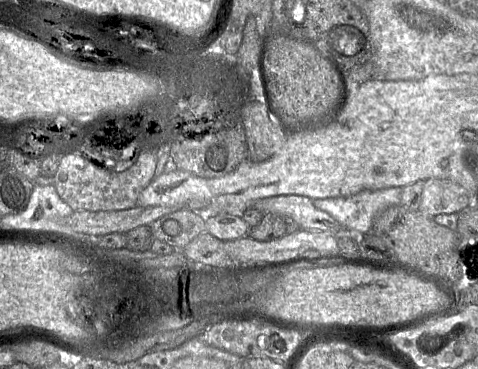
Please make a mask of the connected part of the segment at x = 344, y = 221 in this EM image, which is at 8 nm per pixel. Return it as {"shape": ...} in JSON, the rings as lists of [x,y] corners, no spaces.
{"shape":[[[403,187],[363,190],[354,195],[337,198],[312,199],[313,205],[330,214],[349,235],[371,232],[375,218],[385,209],[400,205]]]}

